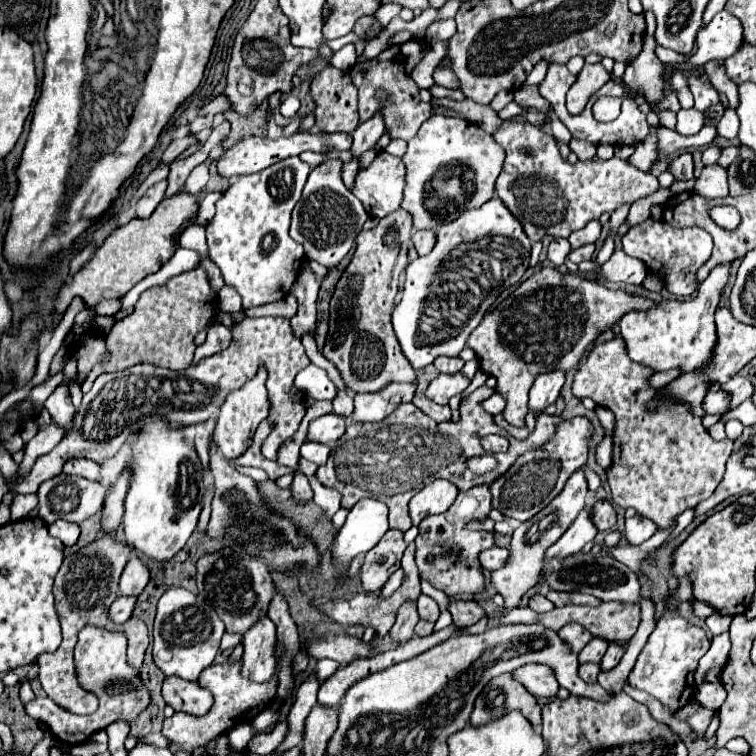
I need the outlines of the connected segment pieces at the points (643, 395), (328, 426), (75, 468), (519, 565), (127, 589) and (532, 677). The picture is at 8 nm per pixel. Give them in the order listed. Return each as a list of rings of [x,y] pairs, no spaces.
[[[615,334],[611,340],[597,344],[589,354],[587,362],[579,366],[573,378],[573,396],[593,398],[597,406],[609,408],[615,414],[615,432],[613,432],[613,464],[607,468],[607,480],[611,486],[613,502],[621,508],[635,508],[641,516],[653,520],[659,530],[671,528],[675,518],[689,508],[695,508],[701,500],[709,498],[725,474],[725,462],[733,452],[733,440],[713,440],[705,430],[701,416],[695,416],[689,404],[683,400],[663,400],[653,412],[647,408],[647,402],[657,398],[663,388],[651,388],[649,378],[653,368],[629,360],[625,352],[625,340],[621,334]]]
[[[339,414],[321,416],[321,418],[313,420],[313,424],[309,424],[309,436],[307,436],[307,440],[333,446],[345,434],[347,424],[349,424],[347,418],[339,416]]]
[[[71,458],[71,460],[67,460],[65,466],[63,466],[63,472],[83,476],[83,478],[89,478],[89,480],[101,480],[99,464],[87,460],[87,458]]]
[[[577,470],[565,484],[565,490],[553,500],[553,504],[549,504],[545,510],[541,510],[537,516],[533,516],[531,520],[523,522],[511,536],[511,544],[509,544],[509,560],[505,564],[505,568],[497,570],[491,574],[491,582],[497,588],[499,594],[503,594],[503,608],[501,610],[513,610],[519,606],[523,594],[527,590],[531,590],[541,576],[543,570],[543,558],[545,558],[545,550],[555,544],[565,530],[573,524],[573,520],[579,516],[579,512],[585,506],[585,498],[587,498],[587,480],[583,476],[583,470]]]
[[[131,556],[131,560],[127,562],[121,582],[119,582],[119,590],[123,596],[139,596],[145,586],[149,582],[149,568],[137,558]]]
[[[525,664],[513,672],[513,678],[525,686],[529,694],[535,698],[553,698],[557,696],[559,684],[553,676],[551,668],[545,668],[543,664]]]

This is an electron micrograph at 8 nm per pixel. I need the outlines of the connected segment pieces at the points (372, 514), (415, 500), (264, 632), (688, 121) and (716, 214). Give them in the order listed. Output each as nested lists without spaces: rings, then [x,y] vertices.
[[[373,498],[359,500],[333,544],[333,556],[339,568],[347,568],[357,554],[367,554],[387,530],[387,506]]]
[[[435,480],[427,484],[411,498],[411,510],[417,510],[409,512],[413,525],[418,526],[425,516],[446,512],[457,498],[457,494],[459,490],[449,480]]]
[[[261,616],[249,632],[243,636],[243,646],[245,646],[245,656],[243,656],[243,670],[241,674],[255,680],[255,682],[265,682],[273,674],[273,646],[275,646],[275,624],[269,620],[269,616]]]
[[[691,108],[691,110],[679,110],[677,112],[677,124],[675,124],[675,132],[679,132],[681,136],[691,136],[697,134],[705,124],[705,116],[703,112]]]
[[[713,206],[709,210],[709,216],[725,230],[735,230],[737,224],[741,222],[741,214],[733,206]]]

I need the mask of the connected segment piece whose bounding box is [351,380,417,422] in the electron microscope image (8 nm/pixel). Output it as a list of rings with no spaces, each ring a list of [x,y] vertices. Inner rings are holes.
[[[417,380],[415,384],[401,384],[401,382],[393,382],[393,384],[387,384],[381,392],[369,392],[369,394],[357,394],[355,396],[355,412],[351,416],[353,422],[379,422],[383,420],[385,416],[389,416],[399,404],[403,402],[411,402],[413,400],[413,394],[415,394],[415,386],[417,386]]]

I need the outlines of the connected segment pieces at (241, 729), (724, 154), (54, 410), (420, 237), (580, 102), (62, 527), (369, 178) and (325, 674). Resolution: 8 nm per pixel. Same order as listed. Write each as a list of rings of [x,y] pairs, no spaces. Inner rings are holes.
[[[243,722],[239,726],[235,726],[231,732],[229,732],[229,740],[231,740],[231,746],[235,750],[245,750],[249,740],[255,736],[255,728],[249,724],[249,722]]]
[[[737,146],[723,148],[723,150],[721,150],[721,156],[719,156],[719,160],[717,160],[717,164],[723,166],[723,168],[727,168],[727,166],[733,162],[733,158],[735,158],[737,154],[739,154],[739,148],[737,148]]]
[[[59,384],[59,386],[55,388],[55,392],[45,400],[43,408],[51,414],[51,418],[53,418],[59,426],[69,428],[71,422],[73,422],[73,414],[75,414],[75,408],[73,408],[73,404],[71,404],[69,386],[67,386],[67,384]]]
[[[417,230],[413,234],[413,244],[415,244],[419,256],[429,254],[435,246],[435,230]]]
[[[585,64],[577,76],[577,82],[567,92],[569,112],[579,114],[585,108],[589,96],[593,92],[597,92],[609,78],[611,78],[611,74],[603,68],[603,64]]]
[[[57,520],[57,522],[49,524],[47,528],[49,528],[49,534],[59,538],[65,546],[73,546],[79,538],[79,526],[71,524],[71,522],[65,522],[65,520]]]
[[[377,152],[375,160],[359,170],[351,192],[363,202],[367,214],[385,218],[395,212],[403,200],[405,186],[405,166],[401,158]]]
[[[327,658],[317,661],[314,671],[316,672],[317,679],[320,683],[323,683],[327,678],[334,674],[339,667],[339,664],[333,660]]]

